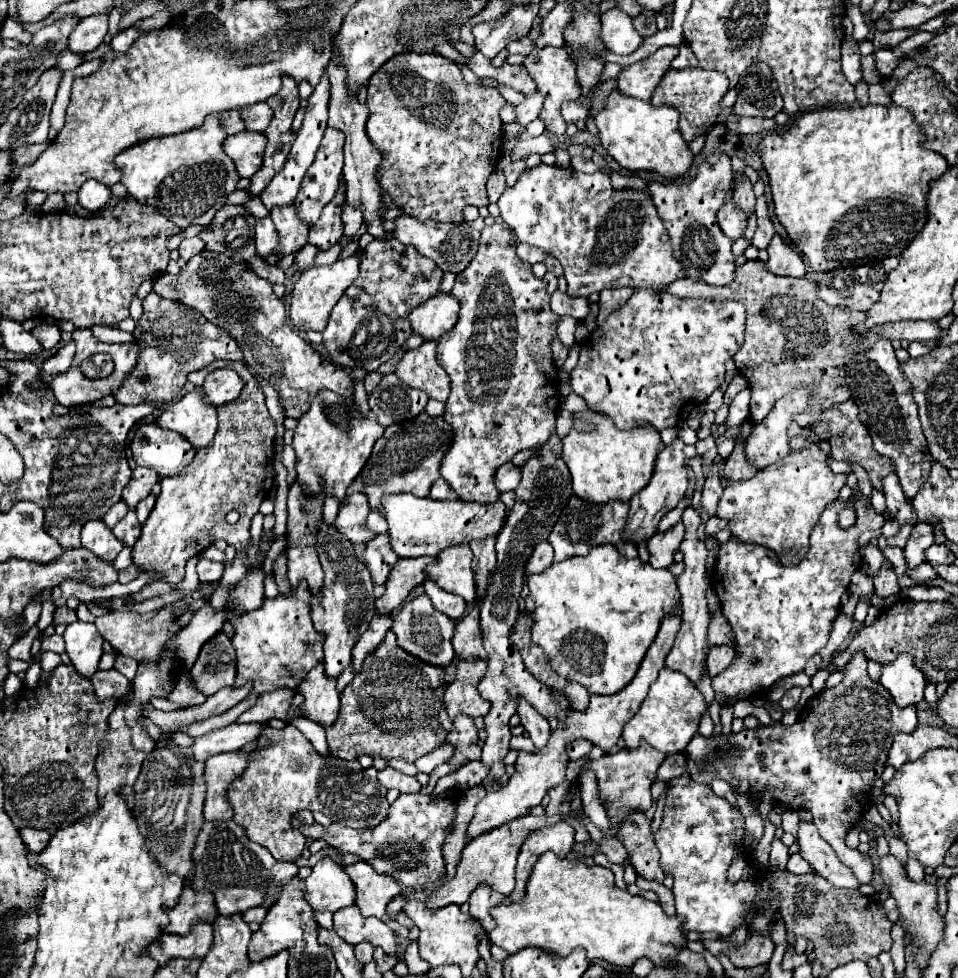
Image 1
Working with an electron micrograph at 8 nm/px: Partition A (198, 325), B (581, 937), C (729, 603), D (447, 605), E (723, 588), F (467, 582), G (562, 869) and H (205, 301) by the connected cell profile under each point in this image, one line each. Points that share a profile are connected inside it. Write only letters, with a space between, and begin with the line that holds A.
A
B G
C E
D
F
H

